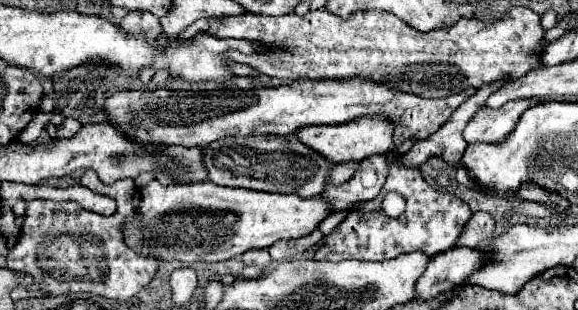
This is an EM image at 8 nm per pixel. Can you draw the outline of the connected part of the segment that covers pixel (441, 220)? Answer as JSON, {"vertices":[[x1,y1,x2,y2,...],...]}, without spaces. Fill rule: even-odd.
{"vertices":[[386,153,390,163,390,175,374,201,362,203,362,215,352,211,330,235,326,235,314,255,316,261,384,261,396,259,402,253,422,251,426,255,438,255,454,247,454,241,462,233,466,221,472,217,472,211,452,193,438,191,424,183,420,169,408,169,398,161,396,153],[396,191,406,201,406,211,400,217,388,217,382,211,382,199,386,193]]}

